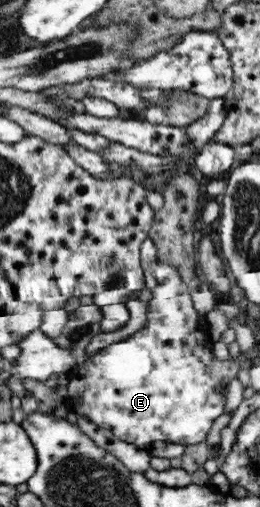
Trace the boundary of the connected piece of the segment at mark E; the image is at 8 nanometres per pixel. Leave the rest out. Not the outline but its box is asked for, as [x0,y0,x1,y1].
[63,259,237,449]

